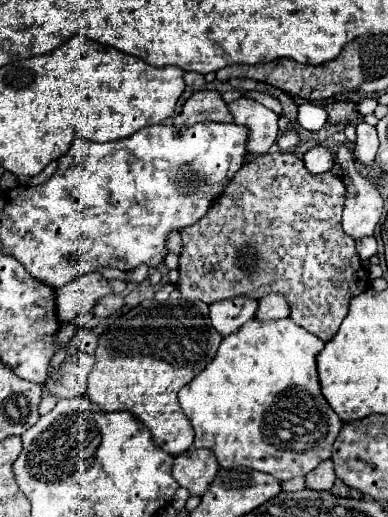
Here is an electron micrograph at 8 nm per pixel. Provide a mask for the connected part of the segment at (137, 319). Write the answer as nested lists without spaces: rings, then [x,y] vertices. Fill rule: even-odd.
[[[146,300],[100,334],[96,364],[88,378],[88,396],[104,412],[126,410],[144,422],[154,442],[178,456],[192,446],[194,430],[178,404],[178,392],[216,356],[222,334],[212,328],[208,306],[200,300]]]

